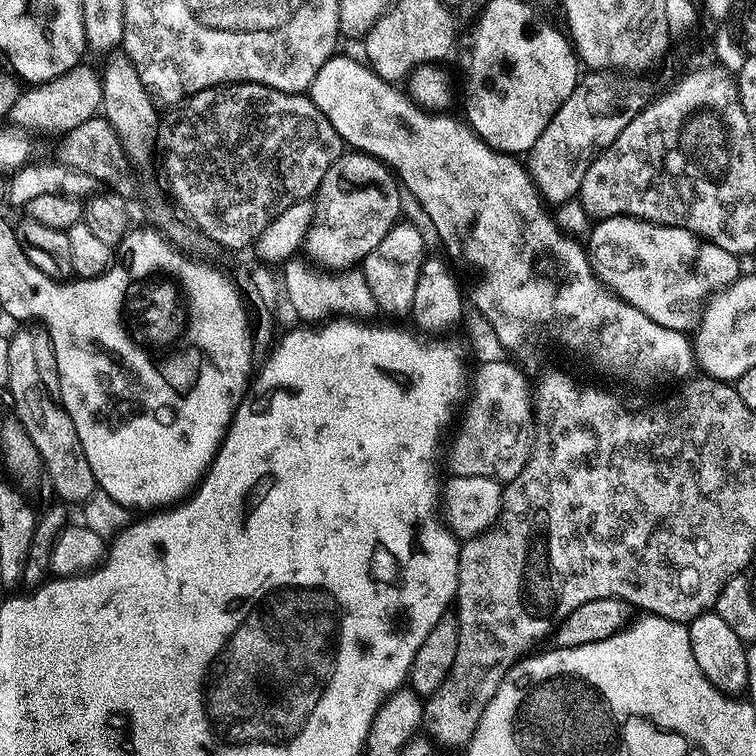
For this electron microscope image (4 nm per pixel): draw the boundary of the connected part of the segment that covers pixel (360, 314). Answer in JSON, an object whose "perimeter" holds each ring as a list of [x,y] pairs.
{"perimeter":[[[293,258],[283,261],[282,296],[288,304],[301,316],[304,322],[324,322],[329,318],[372,318],[378,309],[374,302],[374,294],[366,282],[363,271],[351,266],[343,270],[329,270],[317,266],[311,259]]]}

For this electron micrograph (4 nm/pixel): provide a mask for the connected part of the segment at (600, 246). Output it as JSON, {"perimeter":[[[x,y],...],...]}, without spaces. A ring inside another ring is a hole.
{"perimeter":[[[605,216],[600,228],[600,233],[593,238],[592,241],[587,241],[586,251],[588,259],[592,261],[592,269],[596,272],[596,277],[610,289],[616,293],[619,299],[626,301],[630,306],[634,306],[638,310],[642,310],[642,314],[646,314],[646,318],[650,318],[654,322],[658,322],[658,326],[666,326],[670,330],[678,330],[682,333],[687,333],[688,328],[695,329],[698,324],[698,308],[696,312],[695,304],[703,305],[709,298],[715,296],[718,292],[723,292],[725,289],[731,288],[742,275],[740,269],[741,261],[734,254],[730,254],[726,250],[722,250],[722,246],[714,246],[708,240],[702,240],[695,236],[693,232],[687,232],[681,228],[674,226],[666,226],[665,224],[652,224],[649,220],[635,220],[632,216]]]}

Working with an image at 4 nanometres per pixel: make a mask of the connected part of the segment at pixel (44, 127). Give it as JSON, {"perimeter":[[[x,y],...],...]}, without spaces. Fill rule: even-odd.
{"perimeter":[[[81,62],[71,68],[65,76],[53,80],[50,84],[28,86],[17,95],[10,113],[10,120],[18,128],[37,132],[68,133],[74,126],[82,126],[91,116],[101,111],[102,82],[101,73],[87,68],[87,63]],[[25,91],[25,92],[24,92]]]}

